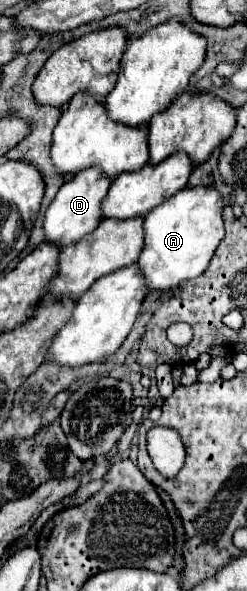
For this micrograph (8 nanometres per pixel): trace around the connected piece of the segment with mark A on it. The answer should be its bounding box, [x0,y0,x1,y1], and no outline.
[140,187,224,291]

